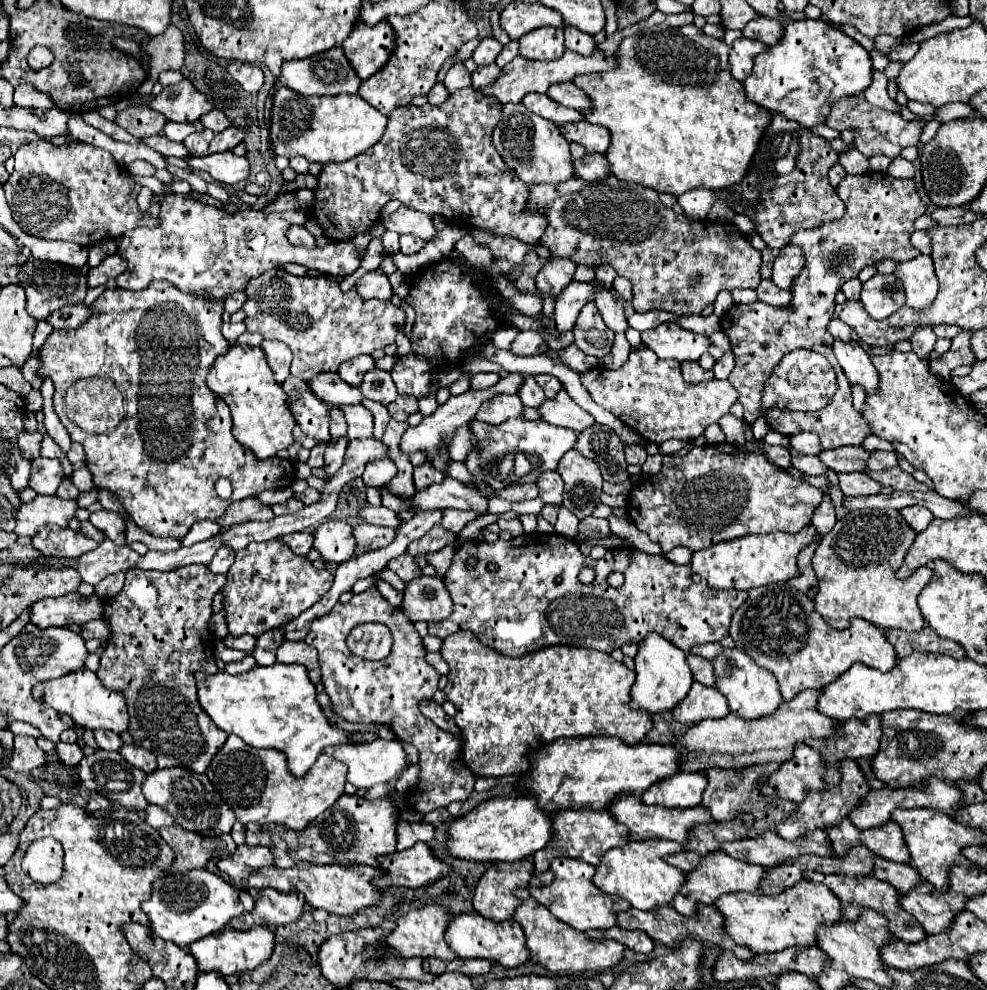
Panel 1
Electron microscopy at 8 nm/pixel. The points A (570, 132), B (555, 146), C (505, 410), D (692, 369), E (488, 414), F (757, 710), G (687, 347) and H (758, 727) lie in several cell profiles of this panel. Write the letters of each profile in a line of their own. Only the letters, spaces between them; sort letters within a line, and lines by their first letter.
A
B
C E
D
F
G
H

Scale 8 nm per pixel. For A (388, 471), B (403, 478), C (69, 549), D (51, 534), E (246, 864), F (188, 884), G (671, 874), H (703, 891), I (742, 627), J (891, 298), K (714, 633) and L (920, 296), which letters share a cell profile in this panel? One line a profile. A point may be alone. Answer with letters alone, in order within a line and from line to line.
A
B
C D
E
F
G
H
I
J
K
L

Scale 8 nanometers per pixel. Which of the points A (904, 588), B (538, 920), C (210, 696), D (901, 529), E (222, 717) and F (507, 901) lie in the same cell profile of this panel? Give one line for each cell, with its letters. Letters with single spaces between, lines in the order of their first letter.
A D
B
C E
F

